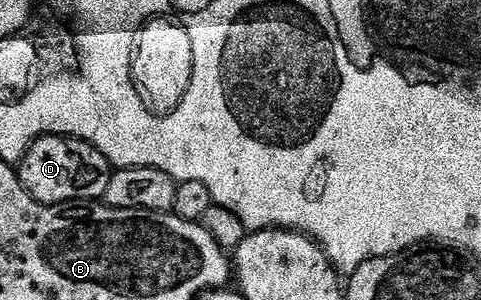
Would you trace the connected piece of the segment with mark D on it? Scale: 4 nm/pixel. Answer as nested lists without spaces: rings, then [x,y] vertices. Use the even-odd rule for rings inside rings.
[[[40,136],[19,162],[20,184],[32,200],[40,204],[96,202],[106,194],[114,169],[104,155],[84,140],[63,136]]]

